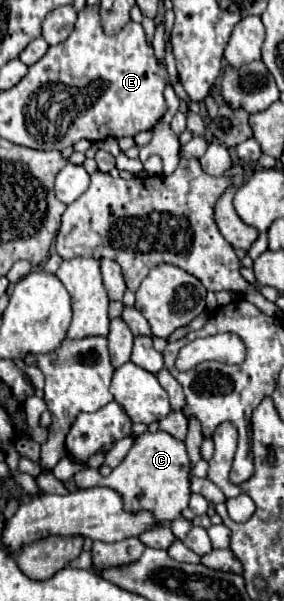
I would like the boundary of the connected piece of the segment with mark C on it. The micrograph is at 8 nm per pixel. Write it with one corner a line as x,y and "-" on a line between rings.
144,432
134,438
132,448
126,458
112,470
110,476
100,476
94,468
84,468
74,474
74,484
78,488
108,486
122,494
126,510
150,510
154,512
158,524
172,522
188,506
190,498
190,458
184,440
172,438
168,432

